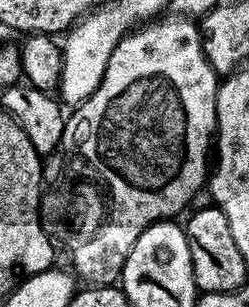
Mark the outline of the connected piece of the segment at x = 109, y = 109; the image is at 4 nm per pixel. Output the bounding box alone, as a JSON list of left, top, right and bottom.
[67,16,219,287]

